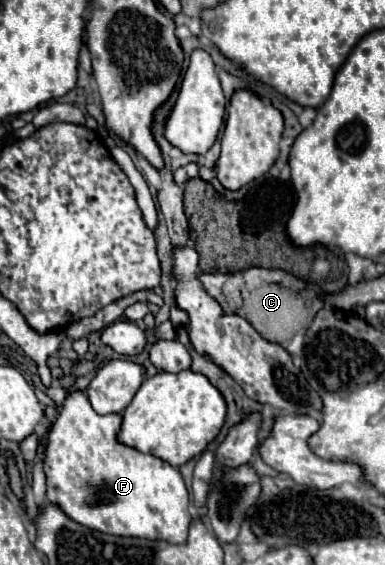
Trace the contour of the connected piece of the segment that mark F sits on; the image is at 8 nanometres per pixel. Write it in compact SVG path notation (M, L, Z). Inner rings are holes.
M83 390L69 392L63 400L63 406L49 428L47 444L43 452L43 470L47 476L47 500L55 504L67 518L77 524L99 530L113 536L137 536L147 540L167 540L167 542L185 542L191 522L189 514L189 492L185 488L179 468L169 462L143 454L131 446L125 446L117 440L121 430L121 414L97 414L91 408L91 402Z

